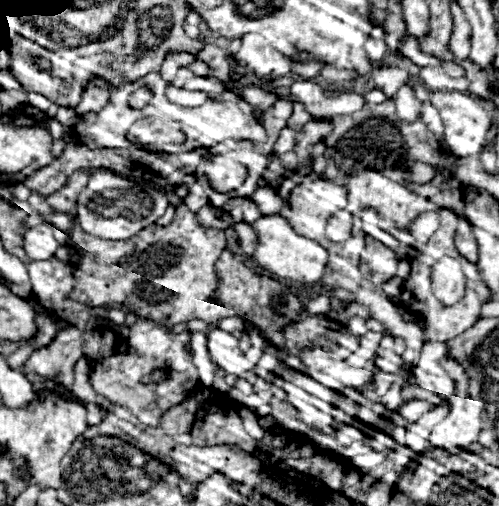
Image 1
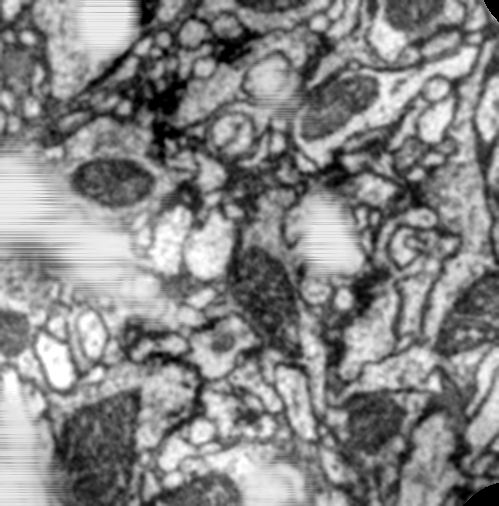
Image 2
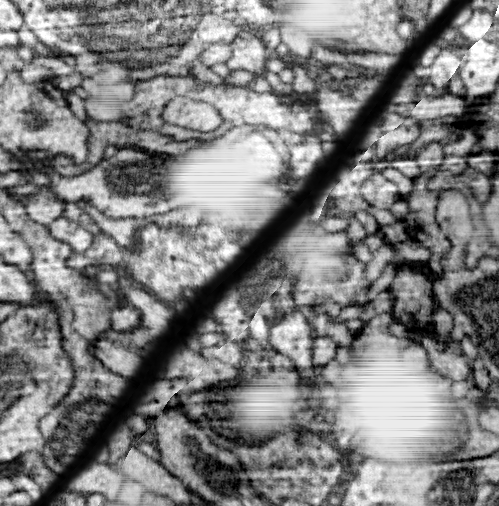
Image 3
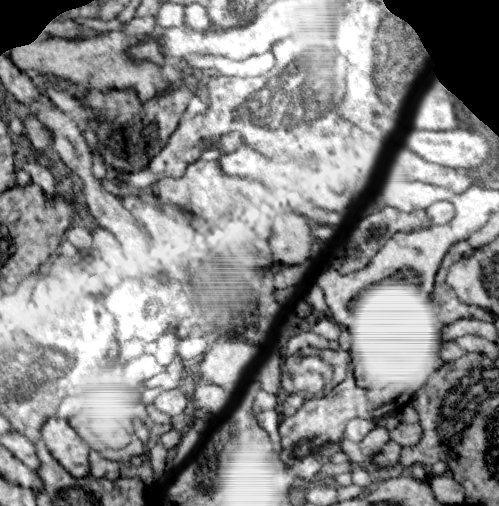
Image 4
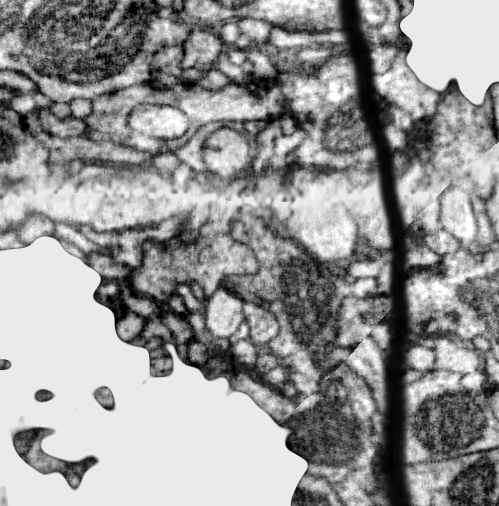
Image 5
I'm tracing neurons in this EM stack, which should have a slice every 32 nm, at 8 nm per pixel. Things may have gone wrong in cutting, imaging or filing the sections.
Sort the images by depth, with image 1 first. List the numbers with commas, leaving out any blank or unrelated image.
1, 3, 5, 2, 4

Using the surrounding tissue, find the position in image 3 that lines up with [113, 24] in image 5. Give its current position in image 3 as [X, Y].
[165, 15]

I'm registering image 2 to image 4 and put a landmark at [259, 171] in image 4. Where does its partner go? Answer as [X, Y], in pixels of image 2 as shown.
[407, 306]

